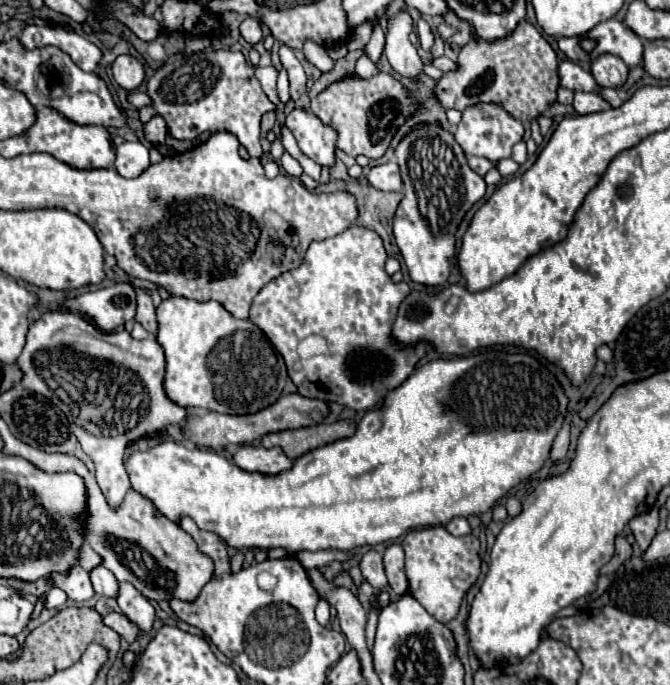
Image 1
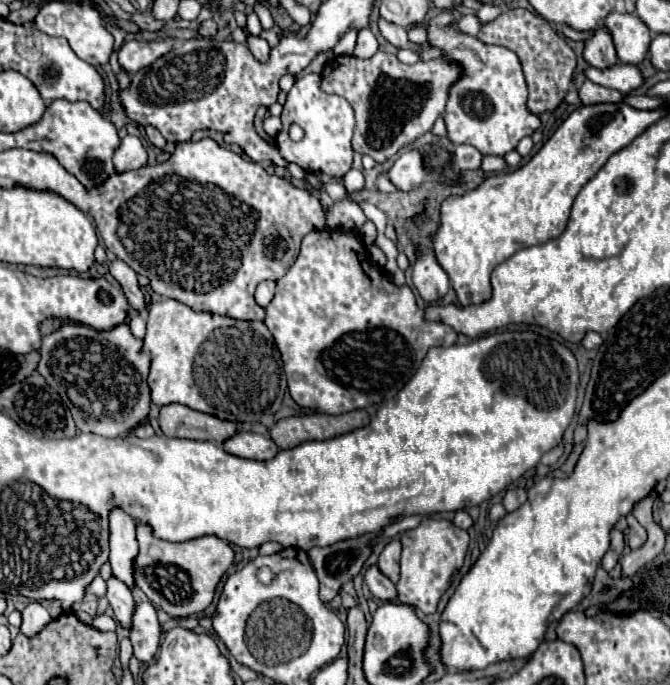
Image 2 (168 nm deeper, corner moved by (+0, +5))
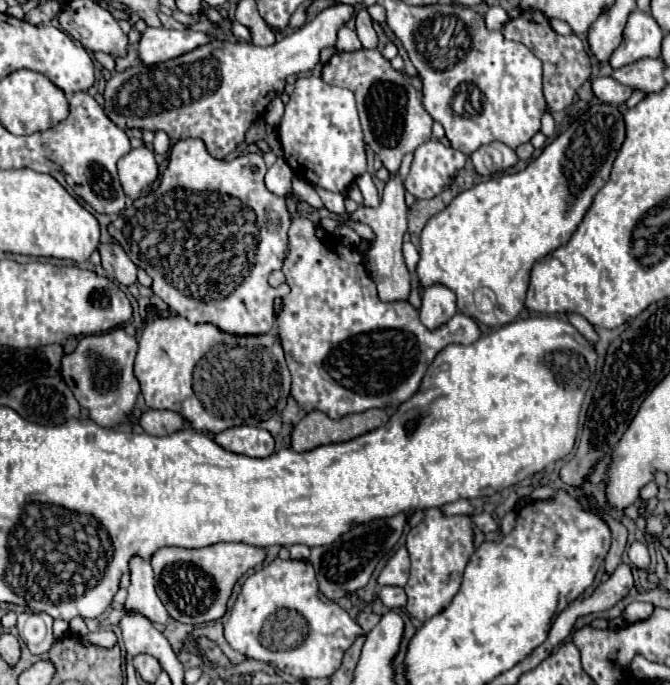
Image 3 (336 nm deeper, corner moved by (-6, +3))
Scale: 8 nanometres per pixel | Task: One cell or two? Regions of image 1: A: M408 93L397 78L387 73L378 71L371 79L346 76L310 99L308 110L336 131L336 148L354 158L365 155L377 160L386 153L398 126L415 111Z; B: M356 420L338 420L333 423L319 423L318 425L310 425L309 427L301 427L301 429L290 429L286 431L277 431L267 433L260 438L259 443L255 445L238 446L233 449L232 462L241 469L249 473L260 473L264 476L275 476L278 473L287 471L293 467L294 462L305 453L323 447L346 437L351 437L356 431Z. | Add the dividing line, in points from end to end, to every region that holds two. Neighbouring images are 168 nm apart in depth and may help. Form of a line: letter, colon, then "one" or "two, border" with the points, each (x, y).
A: one
B: two, border (257, 444), (265, 447), (277, 446), (293, 462)

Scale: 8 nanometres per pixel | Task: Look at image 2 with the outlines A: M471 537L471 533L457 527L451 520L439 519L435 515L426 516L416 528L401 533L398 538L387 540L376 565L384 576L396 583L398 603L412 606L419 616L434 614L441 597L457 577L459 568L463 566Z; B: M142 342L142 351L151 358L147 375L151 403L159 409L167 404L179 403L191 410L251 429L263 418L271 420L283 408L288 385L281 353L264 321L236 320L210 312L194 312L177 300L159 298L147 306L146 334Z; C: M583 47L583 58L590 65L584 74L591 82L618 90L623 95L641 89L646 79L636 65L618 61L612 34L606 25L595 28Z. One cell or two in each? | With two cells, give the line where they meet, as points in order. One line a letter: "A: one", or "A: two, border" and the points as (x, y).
A: two, border (399, 537), (401, 554), (399, 556), (399, 578), (397, 582)
B: one
C: two, border (618, 61), (609, 67), (590, 67)

